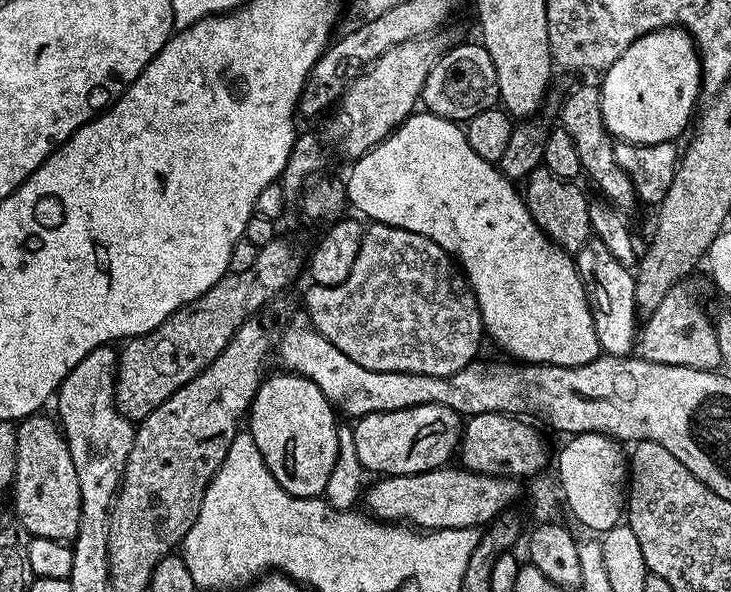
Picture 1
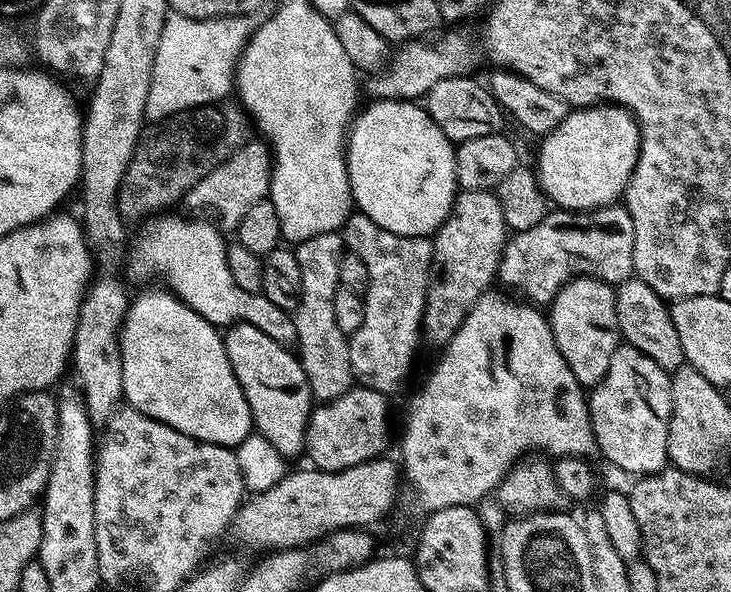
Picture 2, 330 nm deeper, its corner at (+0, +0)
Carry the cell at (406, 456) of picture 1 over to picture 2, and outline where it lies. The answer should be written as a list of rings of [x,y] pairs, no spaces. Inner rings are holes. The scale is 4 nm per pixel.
[[[352,386],[338,398],[317,403],[308,416],[304,439],[306,456],[312,459],[311,467],[321,472],[337,472],[383,457],[388,448],[388,400],[378,390]]]

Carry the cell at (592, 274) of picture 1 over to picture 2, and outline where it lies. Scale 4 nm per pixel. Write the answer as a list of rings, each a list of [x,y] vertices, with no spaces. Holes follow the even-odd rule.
[[[621,343],[610,358],[610,368],[606,370],[604,381],[591,389],[588,396],[588,413],[592,419],[599,455],[604,455],[614,467],[629,472],[632,478],[649,476],[651,472],[661,472],[669,463],[668,427],[671,409],[672,377],[669,369],[658,366],[654,358],[646,358],[642,350]]]

